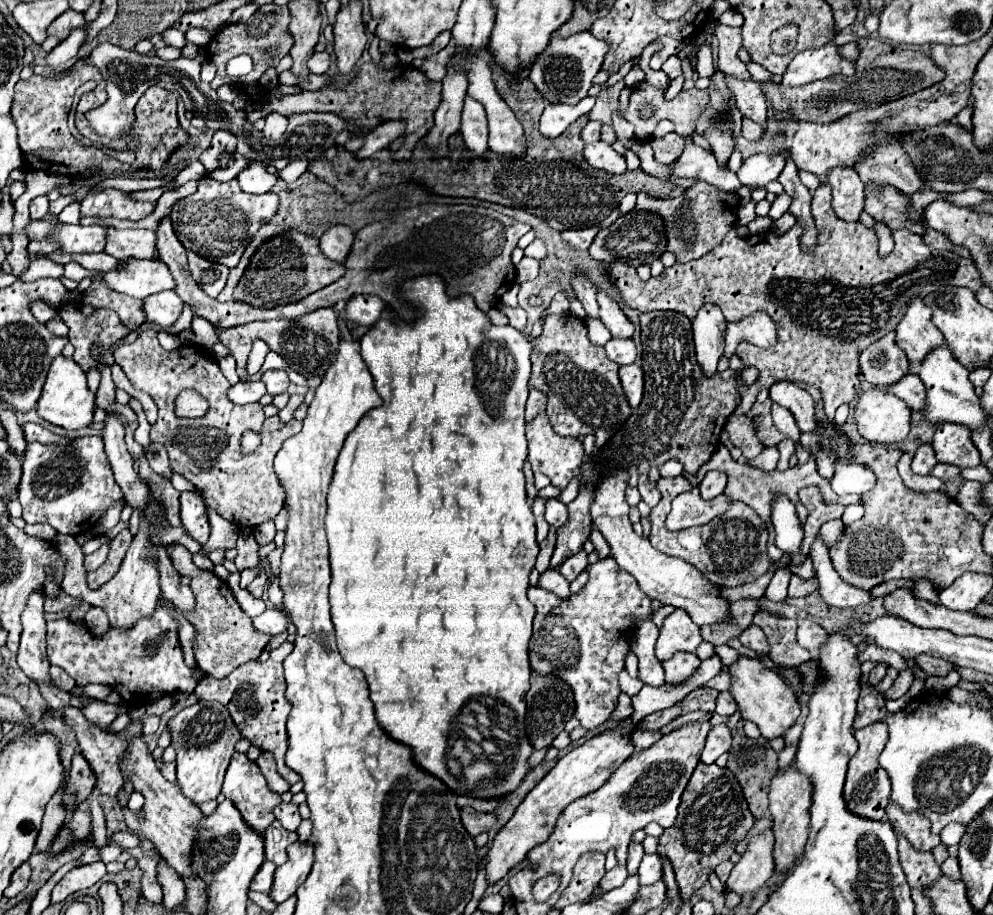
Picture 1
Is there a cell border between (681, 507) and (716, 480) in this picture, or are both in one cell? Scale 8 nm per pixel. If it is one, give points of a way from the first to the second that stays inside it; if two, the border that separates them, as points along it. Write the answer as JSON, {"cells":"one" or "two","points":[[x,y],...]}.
{"cells":"two","points":[[697,487],[699,488],[701,497],[704,500],[712,500],[712,498],[716,498],[716,496],[721,496],[724,493]]}

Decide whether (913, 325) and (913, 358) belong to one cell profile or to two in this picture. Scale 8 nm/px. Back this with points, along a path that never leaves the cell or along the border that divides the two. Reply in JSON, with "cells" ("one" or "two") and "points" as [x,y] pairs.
{"cells":"one","points":[[919,353]]}

